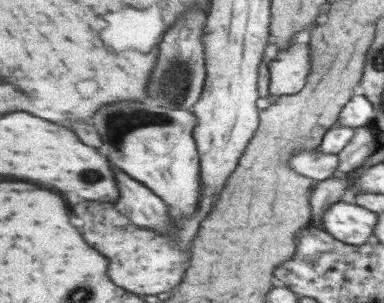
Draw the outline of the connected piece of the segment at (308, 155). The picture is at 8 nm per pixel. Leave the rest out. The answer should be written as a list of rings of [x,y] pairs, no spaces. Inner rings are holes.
[[[317,149],[297,150],[289,158],[288,164],[296,174],[318,182],[336,176],[338,158],[337,154],[323,154]]]

